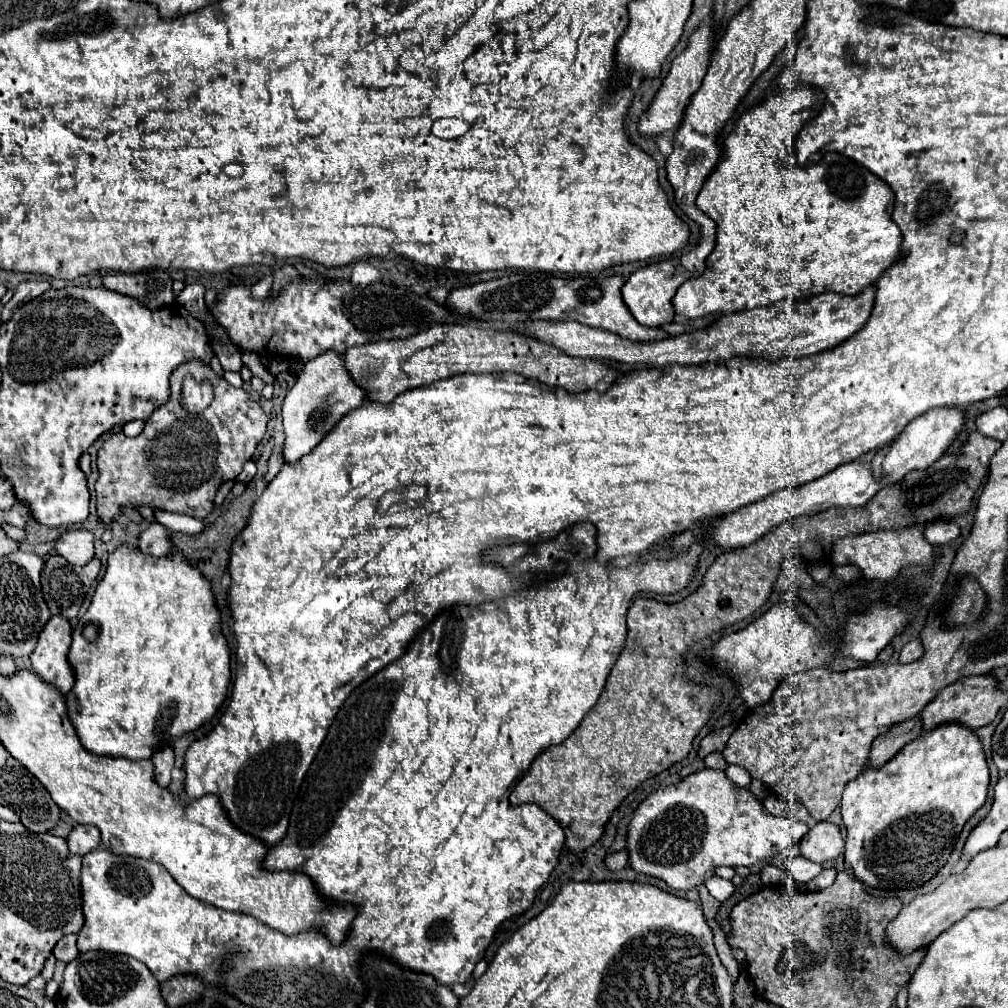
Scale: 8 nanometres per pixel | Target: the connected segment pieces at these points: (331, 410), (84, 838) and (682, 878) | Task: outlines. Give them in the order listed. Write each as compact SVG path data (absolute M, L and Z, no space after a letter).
M324 353L322 357L314 357L314 361L308 361L302 371L298 373L298 379L294 387L286 393L282 403L282 419L284 419L284 461L298 461L298 457L310 453L318 441L352 409L360 407L364 403L364 389L358 389L350 375L344 373L344 365L340 361L340 355L336 353Z
M76 825L68 837L70 851L76 855L86 855L100 847L100 831L90 825Z
M702 769L678 785L670 785L646 797L644 803L634 813L634 819L628 827L628 853L630 853L630 867L634 871L654 875L666 881L674 891L690 889L704 883L708 877L714 875L714 869L720 865L728 867L750 867L756 861L768 859L780 851L786 851L794 843L808 833L808 825L790 817L772 817L764 811L762 803L754 799L748 789L736 789L734 783L724 775L724 771Z

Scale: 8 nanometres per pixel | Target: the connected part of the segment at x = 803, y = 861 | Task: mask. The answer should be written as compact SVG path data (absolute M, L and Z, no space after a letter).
M796 855L796 857L786 859L784 871L786 871L786 875L788 875L790 879L794 879L796 883L806 884L822 871L822 865L818 865L818 863L814 863L814 861L808 861L808 859L802 857L802 855Z

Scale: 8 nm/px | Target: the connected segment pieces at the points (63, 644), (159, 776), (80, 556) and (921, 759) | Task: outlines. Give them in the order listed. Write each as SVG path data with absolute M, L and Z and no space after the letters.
M54 615L42 629L36 649L30 655L32 669L38 677L56 687L60 693L68 693L74 685L74 673L68 663L68 649L72 643L72 627L68 619Z
M164 747L152 755L154 763L154 779L158 785L166 787L170 783L170 771L174 767L174 753L170 747Z
M90 531L64 533L56 543L56 551L72 565L86 565L94 557L94 537Z
M940 725L898 753L882 769L866 769L844 787L840 813L846 827L844 861L854 877L874 889L914 889L928 883L946 865L966 821L986 803L990 773L982 745L964 725Z

